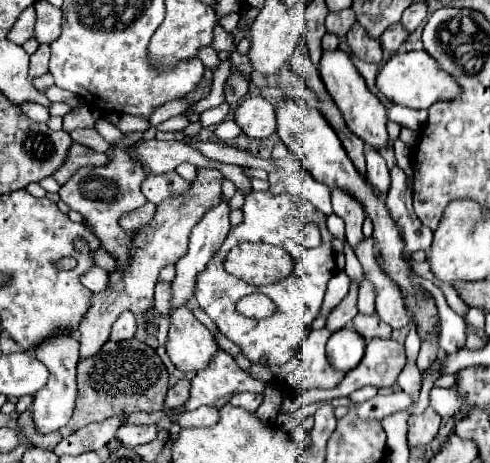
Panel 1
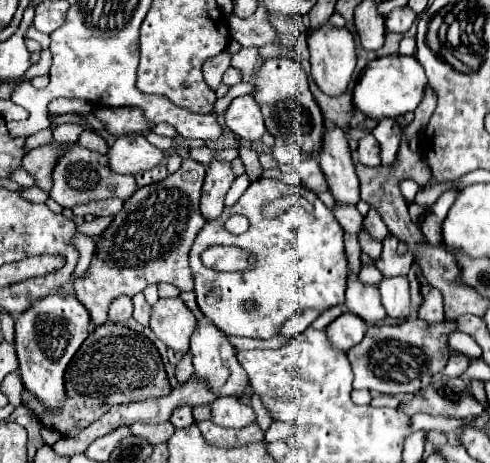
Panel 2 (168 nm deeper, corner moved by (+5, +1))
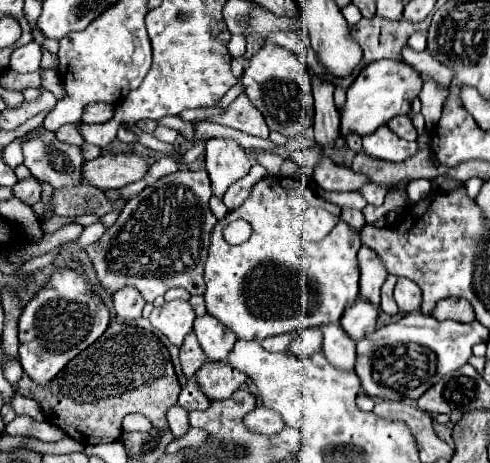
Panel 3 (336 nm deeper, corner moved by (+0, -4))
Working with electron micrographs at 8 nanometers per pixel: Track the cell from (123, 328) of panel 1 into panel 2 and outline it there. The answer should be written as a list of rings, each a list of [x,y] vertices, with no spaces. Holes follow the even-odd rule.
[[[118,297],[110,305],[110,323],[126,323],[132,317],[132,299],[130,297]]]

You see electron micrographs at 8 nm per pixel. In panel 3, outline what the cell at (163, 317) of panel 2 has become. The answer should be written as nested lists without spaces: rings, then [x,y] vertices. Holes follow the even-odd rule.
[[[171,300],[171,302],[165,302],[161,308],[153,308],[149,320],[175,346],[181,346],[183,338],[193,328],[195,312],[193,312],[189,302],[185,302],[185,300]]]

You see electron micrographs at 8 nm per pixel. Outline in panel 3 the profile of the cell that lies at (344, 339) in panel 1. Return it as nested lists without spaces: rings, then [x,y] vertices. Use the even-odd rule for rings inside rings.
[[[357,296],[357,300],[343,312],[341,326],[347,330],[347,334],[353,340],[359,340],[371,332],[375,332],[375,322],[379,316],[379,308],[365,300],[363,296]]]

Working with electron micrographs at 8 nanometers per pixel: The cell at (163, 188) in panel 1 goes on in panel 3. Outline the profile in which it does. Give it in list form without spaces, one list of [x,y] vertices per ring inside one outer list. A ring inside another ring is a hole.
[[[163,156],[161,160],[157,160],[157,162],[149,168],[149,176],[153,176],[153,178],[163,178],[163,176],[175,172],[177,168],[179,168],[179,164],[177,164],[171,156]]]

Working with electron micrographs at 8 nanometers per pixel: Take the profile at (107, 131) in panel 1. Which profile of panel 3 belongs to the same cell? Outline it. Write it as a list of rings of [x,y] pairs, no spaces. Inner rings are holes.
[[[29,42],[11,54],[9,68],[15,72],[35,72],[35,70],[39,70],[41,54],[43,54],[43,46],[37,42]]]

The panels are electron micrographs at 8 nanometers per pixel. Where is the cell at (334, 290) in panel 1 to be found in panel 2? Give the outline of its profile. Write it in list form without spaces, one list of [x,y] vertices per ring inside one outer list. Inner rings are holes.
[[[306,309],[306,311],[302,311],[302,313],[296,313],[296,315],[292,315],[292,317],[282,325],[280,333],[286,335],[286,337],[296,337],[296,335],[302,333],[318,315],[320,315],[320,311],[316,311],[316,309]]]

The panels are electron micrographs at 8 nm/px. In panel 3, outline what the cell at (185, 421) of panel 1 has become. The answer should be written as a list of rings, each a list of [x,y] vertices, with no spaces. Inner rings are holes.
[[[257,406],[245,420],[245,424],[249,428],[253,428],[255,432],[263,432],[263,434],[277,434],[279,430],[285,428],[285,422],[281,420],[279,414],[275,414],[273,410],[265,408],[265,406]]]

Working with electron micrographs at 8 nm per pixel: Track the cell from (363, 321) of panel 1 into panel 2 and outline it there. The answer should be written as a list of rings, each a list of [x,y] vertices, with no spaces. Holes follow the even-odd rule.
[[[350,275],[348,289],[346,289],[346,309],[354,315],[358,315],[368,327],[378,325],[386,319],[386,311],[380,303],[380,295],[376,287],[366,287],[358,283],[356,275]]]

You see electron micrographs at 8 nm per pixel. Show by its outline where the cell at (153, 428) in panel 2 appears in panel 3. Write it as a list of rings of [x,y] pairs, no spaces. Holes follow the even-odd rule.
[[[111,322],[103,336],[75,356],[47,386],[39,386],[23,374],[17,390],[35,398],[47,420],[73,440],[99,444],[119,440],[121,422],[133,412],[145,414],[155,428],[167,428],[165,414],[177,402],[181,386],[165,344],[153,332]]]

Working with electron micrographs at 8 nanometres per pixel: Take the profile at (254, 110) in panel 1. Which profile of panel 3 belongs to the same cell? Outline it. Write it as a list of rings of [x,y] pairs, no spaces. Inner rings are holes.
[[[239,94],[237,100],[219,116],[213,118],[205,118],[241,132],[247,132],[251,136],[259,136],[259,138],[267,138],[269,136],[269,128],[265,124],[263,114],[251,104],[251,100],[245,94]]]

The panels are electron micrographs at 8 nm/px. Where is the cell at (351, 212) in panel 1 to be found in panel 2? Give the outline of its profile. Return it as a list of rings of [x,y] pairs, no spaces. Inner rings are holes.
[[[336,127],[324,133],[324,145],[320,149],[320,167],[326,175],[328,191],[338,205],[356,205],[360,201],[352,151],[342,129]]]

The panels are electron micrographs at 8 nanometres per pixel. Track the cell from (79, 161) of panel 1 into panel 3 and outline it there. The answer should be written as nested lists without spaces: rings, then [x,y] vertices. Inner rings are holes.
[[[33,176],[29,180],[21,180],[13,186],[13,196],[23,200],[25,204],[33,206],[41,198],[41,184]]]

